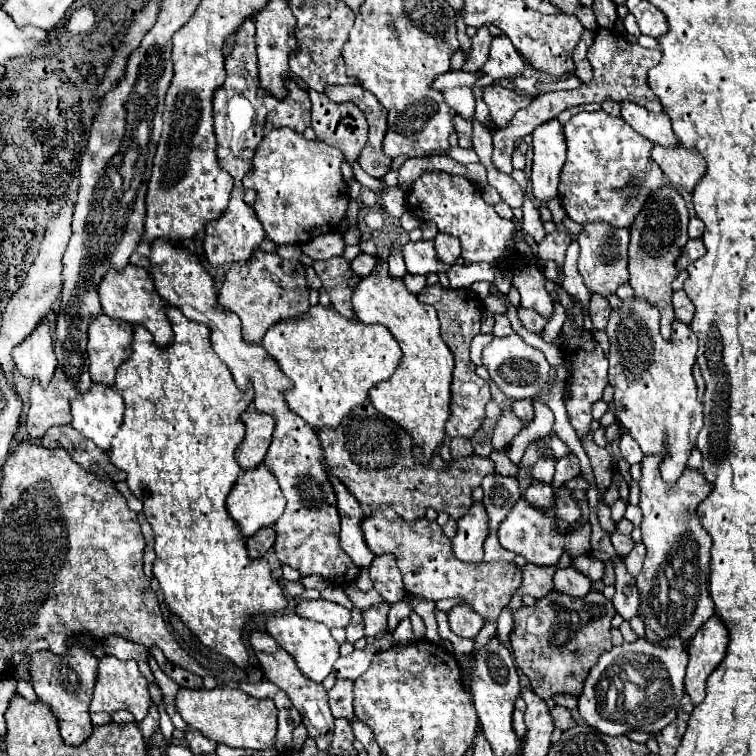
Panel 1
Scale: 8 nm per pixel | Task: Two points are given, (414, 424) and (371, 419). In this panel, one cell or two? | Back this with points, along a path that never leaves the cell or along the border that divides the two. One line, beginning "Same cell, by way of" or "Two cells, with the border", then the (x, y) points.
Two cells, with the border (368, 401), (383, 416), (395, 421), (395, 424), (398, 424), (405, 432), (408, 432), (408, 435), (412, 438), (412, 452)

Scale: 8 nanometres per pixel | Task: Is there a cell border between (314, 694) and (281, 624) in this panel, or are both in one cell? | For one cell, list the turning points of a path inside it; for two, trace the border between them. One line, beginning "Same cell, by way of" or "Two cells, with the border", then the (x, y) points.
Two cells, with the border (266, 631), (283, 650), (291, 654), (299, 670), (305, 676), (308, 676), (313, 682), (323, 683)

